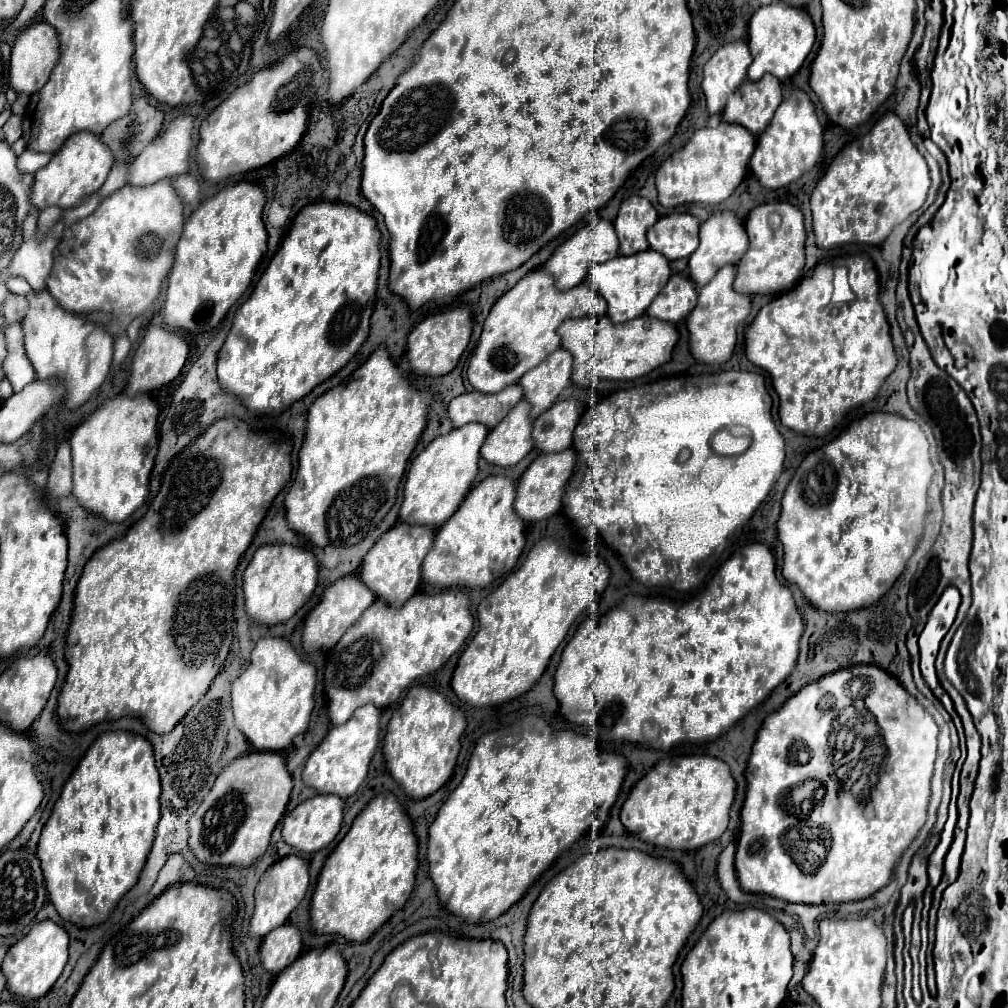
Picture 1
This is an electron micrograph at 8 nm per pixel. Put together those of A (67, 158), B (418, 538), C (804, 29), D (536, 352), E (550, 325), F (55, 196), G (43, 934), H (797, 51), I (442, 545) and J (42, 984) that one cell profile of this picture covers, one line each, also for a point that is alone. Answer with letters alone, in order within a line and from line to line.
A F
B
C H
D E
G J
I

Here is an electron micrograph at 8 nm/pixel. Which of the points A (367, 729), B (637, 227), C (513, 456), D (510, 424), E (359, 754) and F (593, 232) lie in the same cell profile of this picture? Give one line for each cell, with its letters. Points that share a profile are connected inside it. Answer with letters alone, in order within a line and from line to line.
A E
B
C D
F

